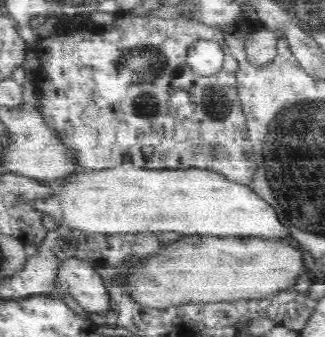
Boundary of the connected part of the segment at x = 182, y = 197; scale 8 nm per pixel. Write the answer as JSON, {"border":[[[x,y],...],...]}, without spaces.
{"border":[[[124,163],[116,168],[78,173],[67,178],[63,189],[52,198],[42,199],[37,209],[51,215],[56,224],[104,234],[172,230],[182,236],[276,239],[291,234],[274,207],[250,184],[234,182],[221,172],[202,168],[160,170]]]}

